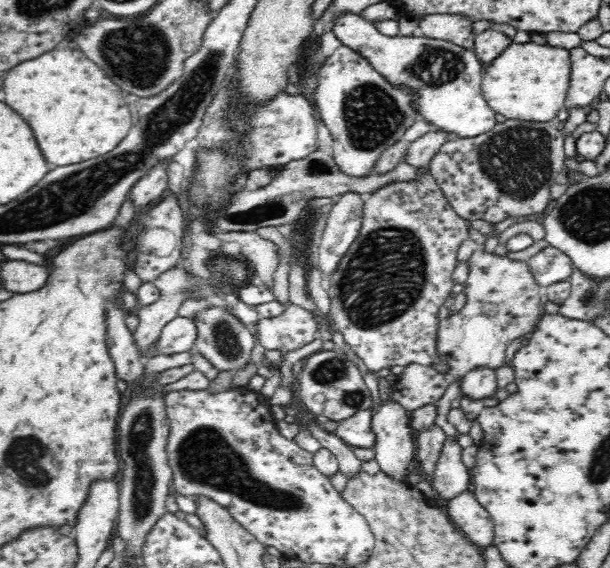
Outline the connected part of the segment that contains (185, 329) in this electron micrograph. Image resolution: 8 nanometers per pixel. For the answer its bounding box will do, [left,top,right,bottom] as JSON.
[150,316,199,356]

